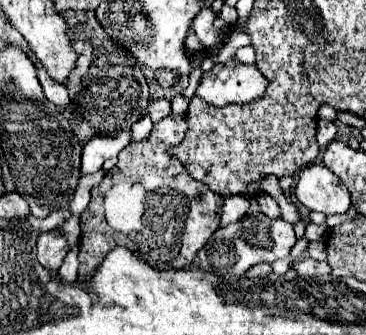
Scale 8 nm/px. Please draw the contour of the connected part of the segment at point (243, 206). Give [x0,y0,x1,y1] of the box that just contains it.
[220,196,250,224]

